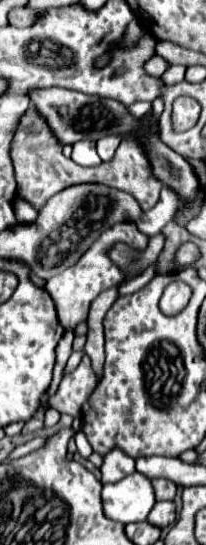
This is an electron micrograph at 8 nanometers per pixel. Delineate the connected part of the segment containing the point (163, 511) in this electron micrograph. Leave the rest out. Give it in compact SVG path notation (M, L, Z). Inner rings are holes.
M157 501L151 509L147 521L159 529L169 527L175 521L175 503L173 501Z

